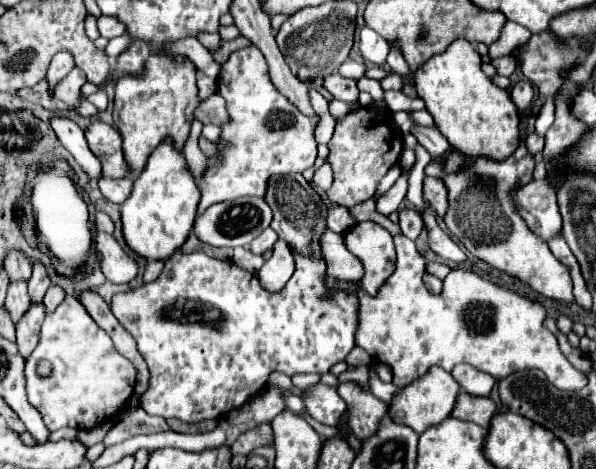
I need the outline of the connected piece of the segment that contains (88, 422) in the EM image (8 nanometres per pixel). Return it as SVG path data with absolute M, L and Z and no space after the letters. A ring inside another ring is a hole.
M75 296L65 300L45 316L39 332L39 344L25 360L25 388L29 404L33 404L49 432L63 426L89 430L113 418L131 398L135 386L135 368L121 356L111 338L101 330ZM39 360L49 360L53 372L49 378L35 374Z

